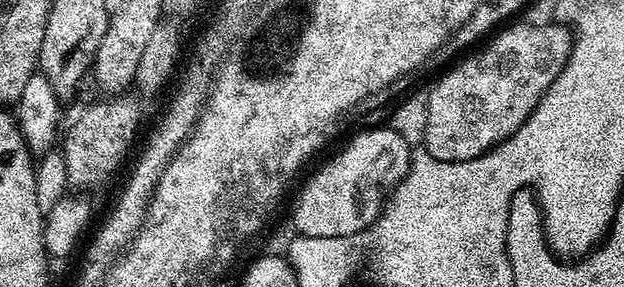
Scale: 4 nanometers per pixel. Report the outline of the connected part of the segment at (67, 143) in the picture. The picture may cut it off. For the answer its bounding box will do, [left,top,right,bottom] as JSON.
[61,94,139,190]

